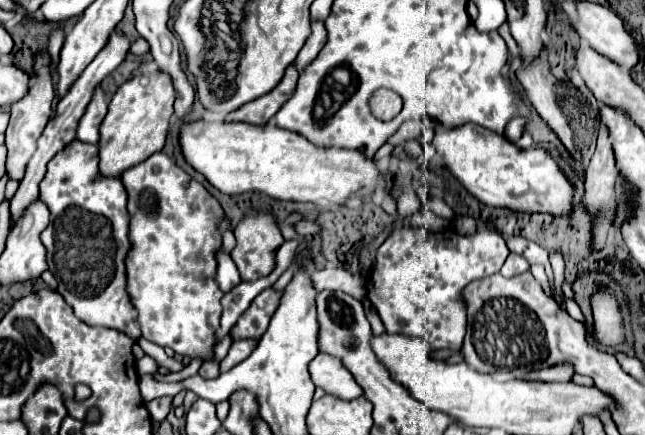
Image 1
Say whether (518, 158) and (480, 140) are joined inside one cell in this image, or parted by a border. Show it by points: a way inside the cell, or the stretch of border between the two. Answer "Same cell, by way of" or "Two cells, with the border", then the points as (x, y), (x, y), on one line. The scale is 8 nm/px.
Same cell, by way of (511, 160), (485, 151)

